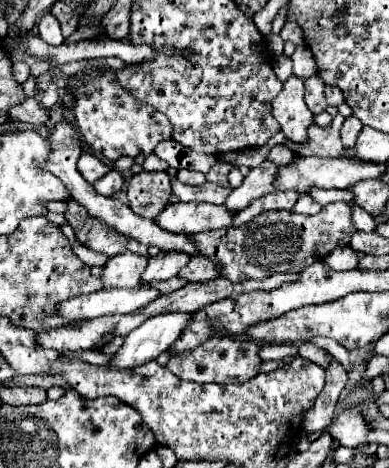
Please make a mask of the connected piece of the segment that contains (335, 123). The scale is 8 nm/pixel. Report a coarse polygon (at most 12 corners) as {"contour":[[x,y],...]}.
{"contour":[[338,113],[328,129],[310,125],[308,143],[286,147],[302,157],[342,157],[344,117]]}

